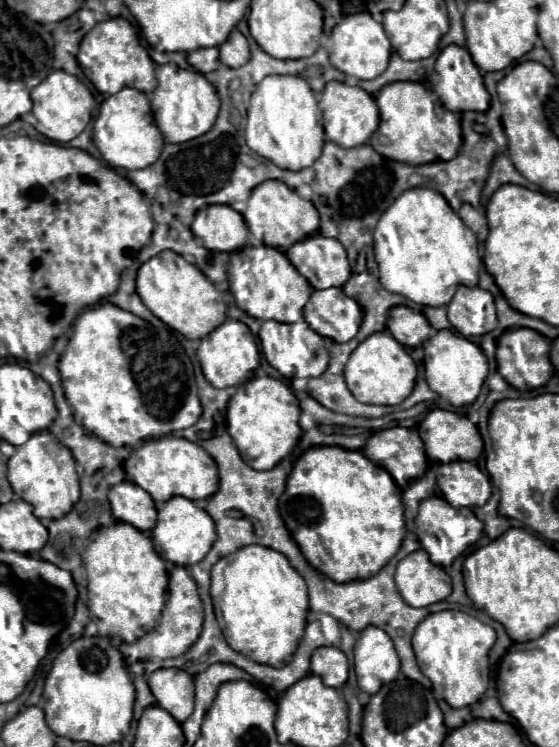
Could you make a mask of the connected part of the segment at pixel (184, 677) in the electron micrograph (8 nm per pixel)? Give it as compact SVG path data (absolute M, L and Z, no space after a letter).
M157 669L149 675L149 687L159 707L169 711L179 723L193 713L193 677L181 669Z

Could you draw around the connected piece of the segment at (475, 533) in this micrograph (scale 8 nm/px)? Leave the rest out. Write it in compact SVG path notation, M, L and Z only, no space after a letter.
M429 497L429 499L421 501L421 509L415 519L415 525L417 525L417 537L423 545L423 549L429 553L431 561L435 565L441 565L443 569L449 569L451 563L469 545L473 545L481 537L481 531L483 531L483 523L475 517L472 509L467 507L453 508L443 497Z

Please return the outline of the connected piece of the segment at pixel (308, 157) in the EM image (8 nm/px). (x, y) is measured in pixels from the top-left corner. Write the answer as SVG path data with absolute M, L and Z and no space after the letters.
M269 75L251 95L247 111L247 145L281 169L299 171L311 167L323 149L325 133L319 121L317 97L309 83L297 75Z

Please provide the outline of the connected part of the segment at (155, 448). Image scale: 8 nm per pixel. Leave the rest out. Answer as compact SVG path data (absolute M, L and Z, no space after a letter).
M175 435L145 441L125 461L125 471L133 483L143 487L153 497L153 501L169 501L171 497L177 497L177 495L193 501L207 499L217 491L217 485L219 485L217 463L213 461L213 457L197 443L191 443Z

